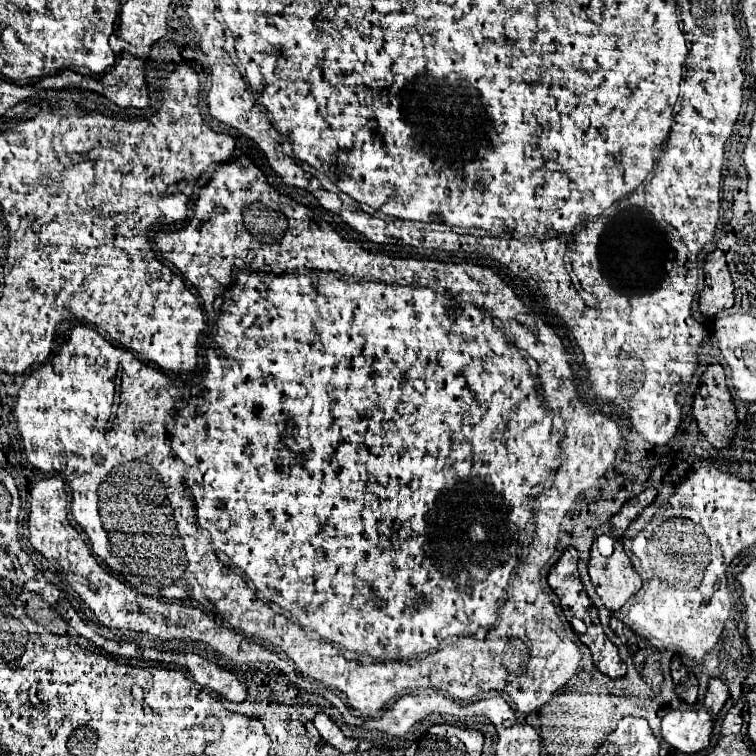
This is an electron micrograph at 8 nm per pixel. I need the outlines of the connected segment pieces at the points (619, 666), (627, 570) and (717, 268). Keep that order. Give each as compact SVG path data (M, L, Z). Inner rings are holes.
M606 641L606 649L596 647L594 653L596 653L594 655L596 657L596 669L602 671L604 675L616 679L616 677L622 677L626 673L626 665L622 663L622 659L618 655L618 649L610 641Z
M618 537L610 557L602 557L596 547L590 549L588 573L598 597L610 611L618 611L642 585L642 579L630 565L630 559L626 557Z
M720 249L708 253L704 263L704 275L708 287L704 287L704 291L700 293L700 311L706 317L714 317L718 311L734 305L732 277L726 263L726 255Z

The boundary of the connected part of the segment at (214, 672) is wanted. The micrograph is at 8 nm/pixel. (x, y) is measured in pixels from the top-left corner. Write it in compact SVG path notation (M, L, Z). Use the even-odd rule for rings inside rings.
M196 651L184 653L184 669L192 675L196 683L212 687L232 703L242 703L248 699L248 689L240 689L240 679L236 677L236 671L224 671L224 667L216 667L216 663L208 663L208 659L200 659Z

